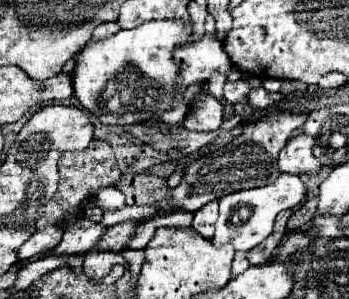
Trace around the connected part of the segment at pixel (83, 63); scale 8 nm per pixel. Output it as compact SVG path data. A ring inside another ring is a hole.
M157 20L157 22L145 22L143 26L135 30L121 30L115 36L107 40L89 40L87 48L83 52L77 52L73 56L75 68L71 74L75 98L79 104L89 110L93 116L97 116L103 124L125 124L125 114L117 116L107 112L107 108L101 108L99 96L105 90L107 82L113 80L119 72L125 68L141 72L143 78L149 78L151 84L159 84L159 92L173 90L173 82L177 78L177 66L173 62L173 46L183 44L189 38L189 32L193 30L193 24L185 24L183 20Z

